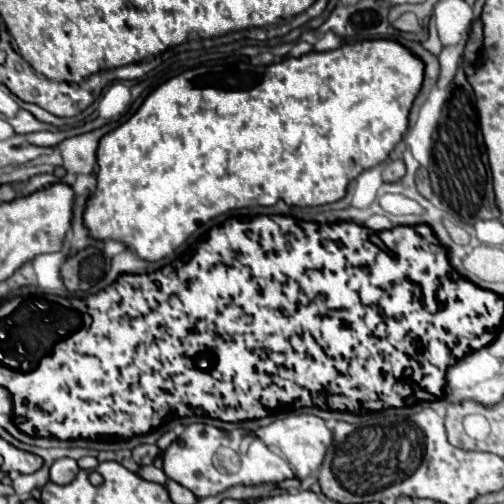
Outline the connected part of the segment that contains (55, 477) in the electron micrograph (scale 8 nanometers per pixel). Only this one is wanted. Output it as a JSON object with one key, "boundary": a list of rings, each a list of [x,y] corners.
{"boundary":[[[60,458],[50,468],[50,480],[54,484],[64,486],[64,484],[70,484],[76,478],[78,472],[80,472],[80,468],[78,468],[76,460],[72,460],[72,458]]]}

